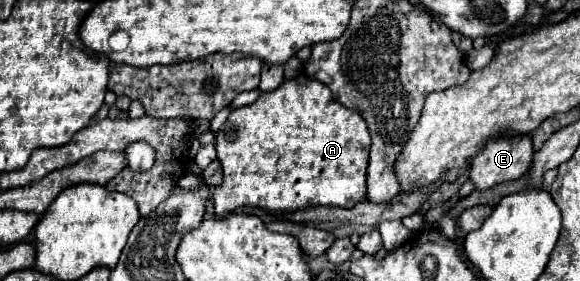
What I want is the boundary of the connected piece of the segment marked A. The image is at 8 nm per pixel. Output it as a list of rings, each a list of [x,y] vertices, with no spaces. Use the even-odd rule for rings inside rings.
[[[298,76],[284,80],[276,90],[262,92],[250,106],[236,108],[216,136],[216,152],[222,162],[224,180],[212,186],[212,204],[216,216],[238,208],[262,208],[266,212],[292,212],[308,206],[350,208],[366,198],[370,134],[364,118],[334,100],[332,92],[318,80]]]

